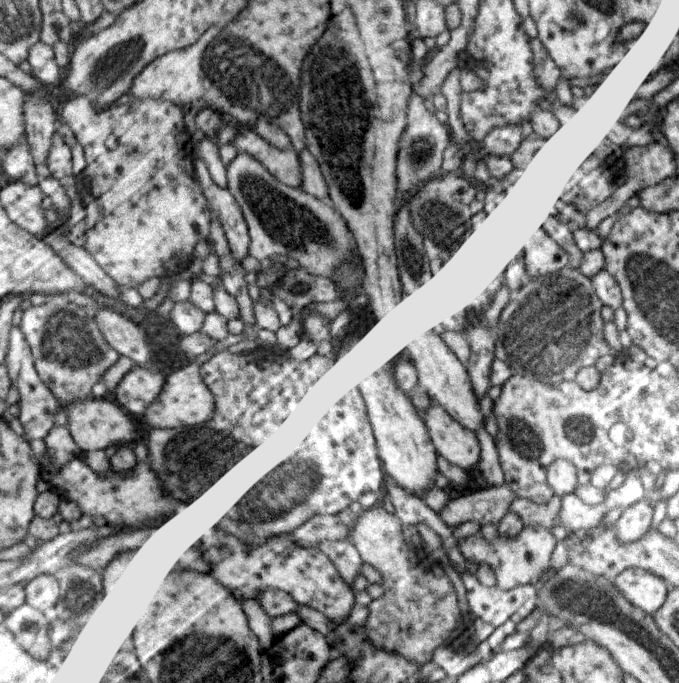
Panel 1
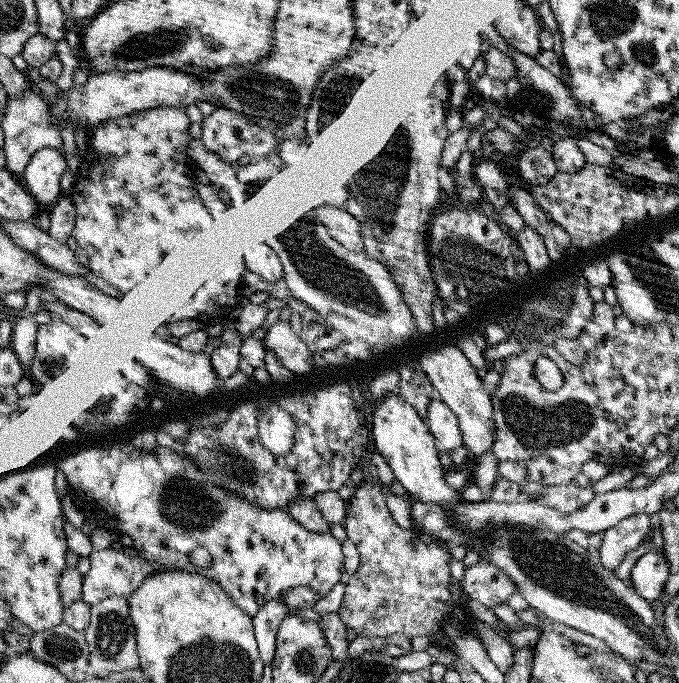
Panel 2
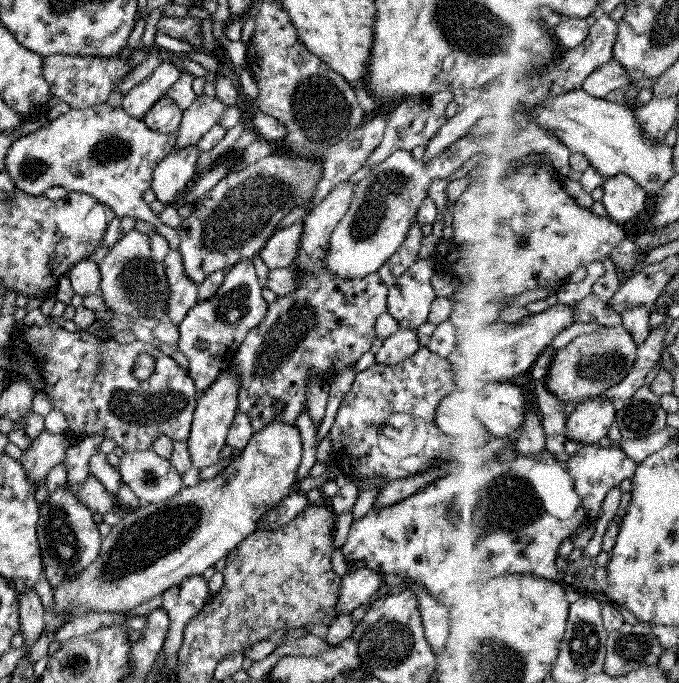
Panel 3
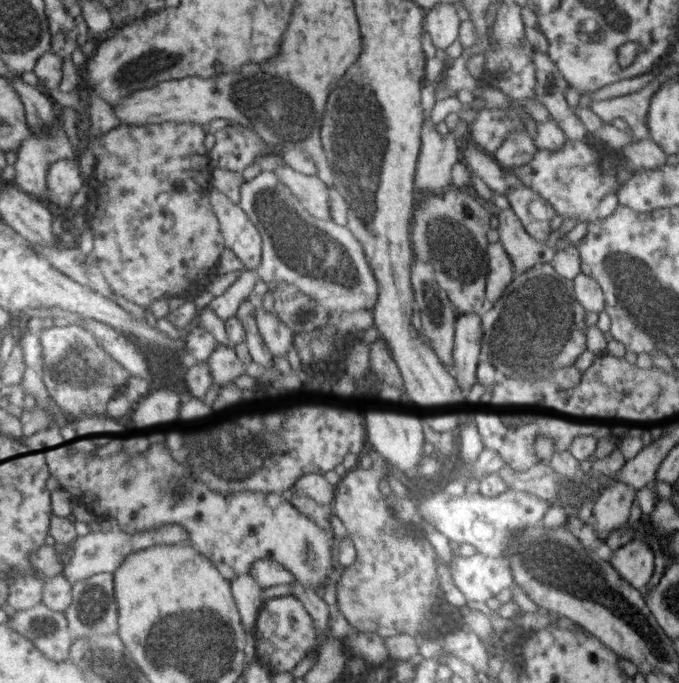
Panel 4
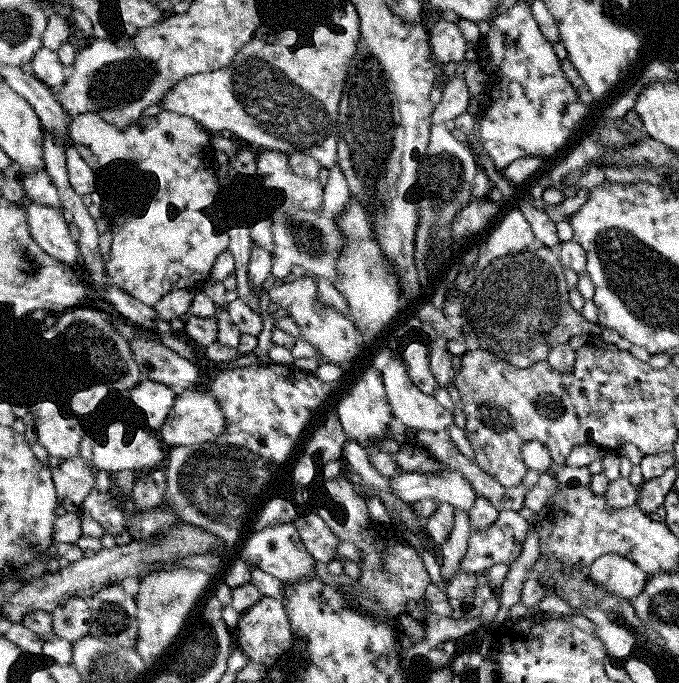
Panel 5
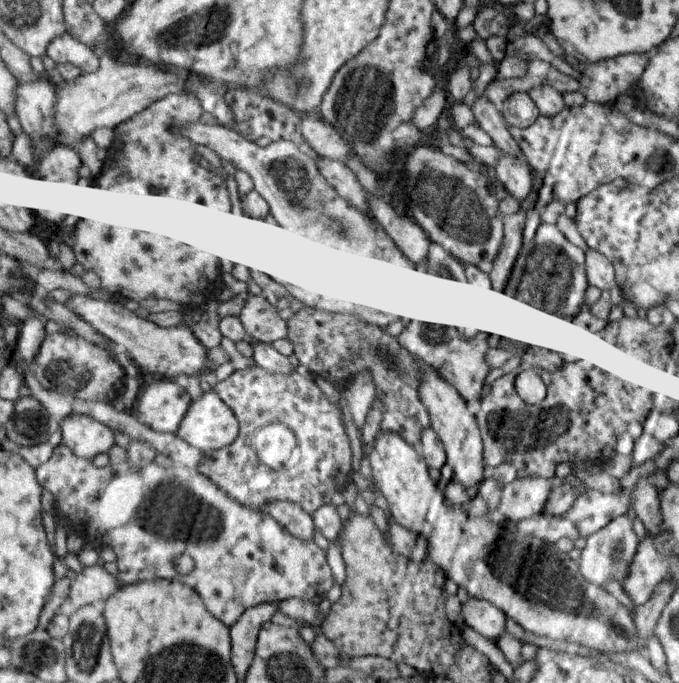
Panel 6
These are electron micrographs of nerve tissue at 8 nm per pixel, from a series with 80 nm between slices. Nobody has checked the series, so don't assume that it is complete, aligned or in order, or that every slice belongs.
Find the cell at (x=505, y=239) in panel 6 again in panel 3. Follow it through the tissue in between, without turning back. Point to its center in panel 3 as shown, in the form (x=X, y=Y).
(x=184, y=293)

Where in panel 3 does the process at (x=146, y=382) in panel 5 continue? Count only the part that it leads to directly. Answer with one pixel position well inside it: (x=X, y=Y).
(x=500, y=407)

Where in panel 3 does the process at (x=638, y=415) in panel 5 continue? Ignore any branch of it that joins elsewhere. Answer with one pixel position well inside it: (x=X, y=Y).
(x=90, y=380)

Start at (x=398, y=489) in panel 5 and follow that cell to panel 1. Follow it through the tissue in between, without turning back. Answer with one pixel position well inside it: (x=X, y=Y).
(x=485, y=507)

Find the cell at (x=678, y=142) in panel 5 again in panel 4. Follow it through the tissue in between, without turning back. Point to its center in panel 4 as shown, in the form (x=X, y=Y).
(x=673, y=119)

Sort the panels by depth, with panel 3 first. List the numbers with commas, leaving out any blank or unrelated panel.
3, 6, 2, 4, 1, 5

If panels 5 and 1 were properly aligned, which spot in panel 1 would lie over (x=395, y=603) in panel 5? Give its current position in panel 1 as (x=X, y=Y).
(x=429, y=632)

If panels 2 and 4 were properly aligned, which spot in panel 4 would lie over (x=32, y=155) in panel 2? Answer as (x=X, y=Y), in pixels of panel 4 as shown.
(x=47, y=172)

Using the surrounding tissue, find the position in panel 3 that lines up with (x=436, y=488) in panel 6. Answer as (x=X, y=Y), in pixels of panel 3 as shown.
(x=239, y=465)

